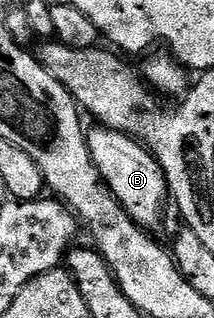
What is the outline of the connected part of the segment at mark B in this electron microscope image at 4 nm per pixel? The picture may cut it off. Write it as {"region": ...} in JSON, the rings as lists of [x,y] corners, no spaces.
{"region":[[[101,125],[86,131],[86,144],[102,183],[121,203],[123,210],[143,229],[156,226],[162,202],[168,199],[166,175],[158,160],[138,140]]]}

